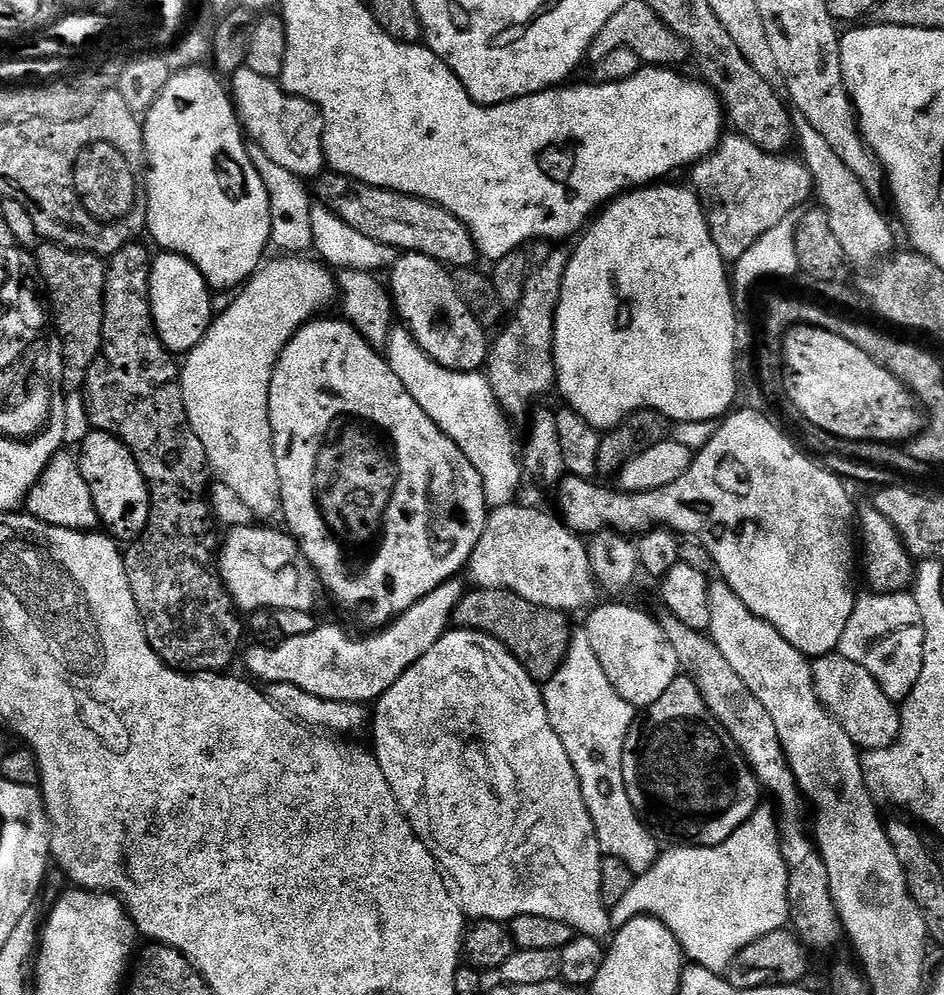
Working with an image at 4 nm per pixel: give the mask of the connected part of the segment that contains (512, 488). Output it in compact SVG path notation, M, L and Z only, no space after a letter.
M403 326L393 327L386 359L390 370L398 374L402 386L406 386L406 394L422 406L422 410L438 426L442 434L446 434L470 458L474 470L482 474L482 490L486 494L489 509L501 508L507 504L517 503L522 481L522 460L512 449L507 440L512 428L509 417L504 415L498 398L494 398L494 390L490 386L487 375L479 372L455 372L446 370L446 366L438 366L414 342L414 338Z

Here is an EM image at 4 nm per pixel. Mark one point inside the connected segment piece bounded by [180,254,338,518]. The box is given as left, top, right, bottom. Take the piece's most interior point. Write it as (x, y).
(225, 383)

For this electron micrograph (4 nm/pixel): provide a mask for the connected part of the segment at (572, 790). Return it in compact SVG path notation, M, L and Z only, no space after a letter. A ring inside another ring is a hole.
M457 627L449 630L441 640L434 642L434 650L422 654L422 658L418 658L418 662L414 662L414 666L410 666L406 674L402 674L402 678L398 678L398 682L394 682L394 686L390 686L390 690L386 690L386 694L382 694L375 701L375 708L376 713L373 716L371 713L370 716L370 728L372 724L371 747L374 749L376 761L382 766L382 774L386 774L386 782L390 782L390 790L394 790L394 798L404 811L414 834L432 852L433 858L454 885L455 895L465 917L473 921L501 922L510 922L519 916L550 918L554 922L570 926L573 933L599 941L603 941L613 931L610 910L602 902L600 893L600 843L596 837L594 822L586 810L586 802L582 798L582 786L578 782L574 762L570 762L570 754L566 754L566 746L562 746L562 738L558 738L550 722L543 691L538 687L537 681L532 680L530 674L526 674L526 670L508 653L506 646L498 643L493 636L472 632L469 628Z

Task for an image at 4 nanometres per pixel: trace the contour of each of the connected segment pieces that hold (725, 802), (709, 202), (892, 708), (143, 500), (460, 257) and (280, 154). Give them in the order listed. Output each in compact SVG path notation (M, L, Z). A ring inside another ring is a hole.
M683 674L677 676L674 682L670 682L670 686L666 689L666 694L662 694L662 698L658 698L658 702L654 702L650 707L643 709L642 715L632 725L632 729L629 730L628 737L624 743L622 778L626 782L626 794L630 798L634 810L639 814L640 821L648 827L648 831L660 838L669 836L672 842L683 842L688 846L716 848L722 842L726 842L726 838L730 838L730 834L734 834L734 830L741 828L762 804L762 800L760 800L762 789L752 769L748 767L744 757L730 743L724 729L720 727L720 723L710 714L702 694L698 694L698 686L694 686L691 678Z
M739 134L725 135L719 149L706 160L691 165L691 187L700 197L714 246L725 262L734 262L778 222L793 215L814 196L812 175L803 159L792 154L767 152Z
M829 654L811 661L812 688L822 706L855 743L857 749L876 751L889 748L900 735L900 708L884 694L872 674L864 667L840 656Z
M93 430L79 445L78 459L82 478L86 478L86 486L90 486L103 531L117 542L139 540L148 525L152 499L146 478L142 478L142 470L138 470L138 462L134 462L130 450L118 438Z
M339 174L330 176L327 182L320 183L316 190L314 188L314 194L317 199L321 199L319 201L329 212L380 245L403 251L418 251L456 270L473 267L477 263L475 260L479 259L476 243L466 230L465 224L454 218L445 208L428 200L386 191L384 188L370 187L366 183L358 183L357 180Z
M246 66L230 76L230 95L247 139L266 152L271 161L301 178L325 171L320 107L301 96L291 96L277 81L262 78Z

